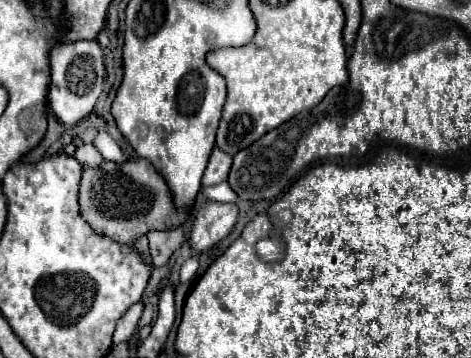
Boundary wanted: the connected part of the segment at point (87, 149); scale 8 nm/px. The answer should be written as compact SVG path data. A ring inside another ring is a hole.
M84 143L84 145L80 145L78 149L76 149L76 153L74 153L74 157L82 163L82 165L98 165L98 163L104 163L104 157L96 151L96 147L94 145L90 145L90 143Z

